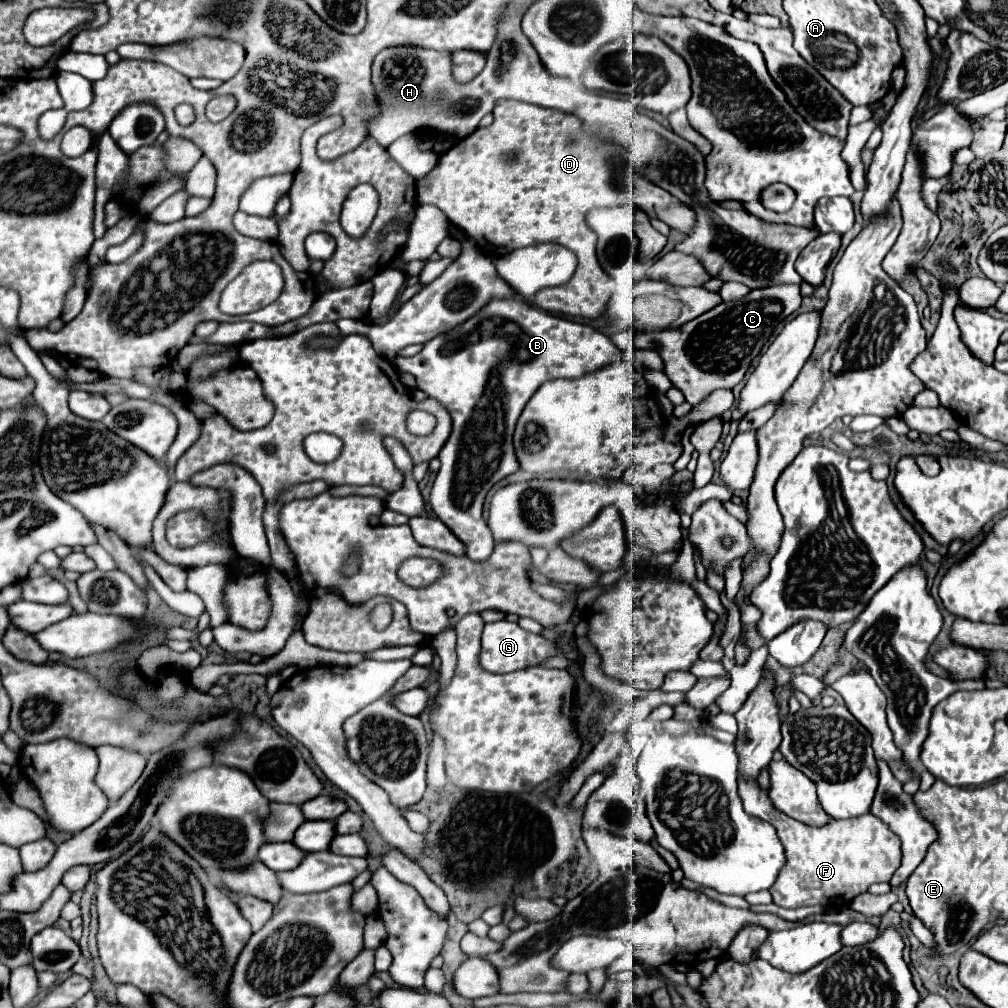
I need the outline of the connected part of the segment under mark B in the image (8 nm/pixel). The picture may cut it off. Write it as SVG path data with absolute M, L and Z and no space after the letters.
M498 298L492 300L478 316L462 322L448 334L436 336L428 344L424 344L422 352L412 358L394 358L394 364L400 372L410 372L416 378L416 384L430 398L438 400L448 414L452 416L452 434L438 458L442 462L438 476L434 480L434 488L430 494L432 510L438 518L466 544L468 558L474 562L484 562L494 552L494 540L488 524L482 518L482 504L488 490L500 482L502 478L514 474L518 470L518 460L514 456L512 434L516 420L534 392L548 380L556 378L582 378L590 372L596 372L604 366L614 364L616 360L624 360L622 350L602 332L572 322L550 312L544 312L536 306L528 306L516 300Z

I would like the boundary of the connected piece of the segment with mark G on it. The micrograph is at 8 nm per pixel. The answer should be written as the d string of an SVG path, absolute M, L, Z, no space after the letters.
M500 620L500 622L492 622L492 624L484 626L480 664L488 672L502 674L502 672L514 672L514 670L538 666L538 664L542 664L544 660L548 660L556 654L558 654L556 642L552 642L550 638L546 638L542 634L532 634L532 632L524 630L516 622Z

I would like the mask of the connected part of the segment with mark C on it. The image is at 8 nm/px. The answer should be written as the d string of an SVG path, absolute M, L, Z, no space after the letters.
M778 284L752 290L746 298L722 302L680 328L636 334L634 346L656 350L664 360L664 374L670 378L672 386L684 394L684 400L690 406L696 406L714 390L732 390L742 382L774 326L800 308L800 298L798 284Z

